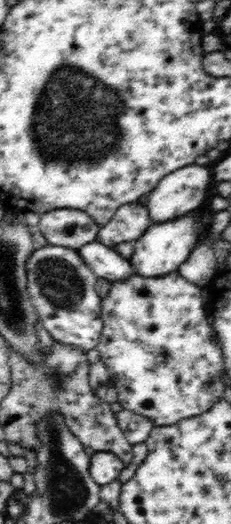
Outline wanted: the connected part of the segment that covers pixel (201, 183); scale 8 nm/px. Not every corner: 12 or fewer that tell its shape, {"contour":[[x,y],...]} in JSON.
{"contour":[[211,165],[172,171],[149,194],[151,222],[198,210],[214,184]]}

